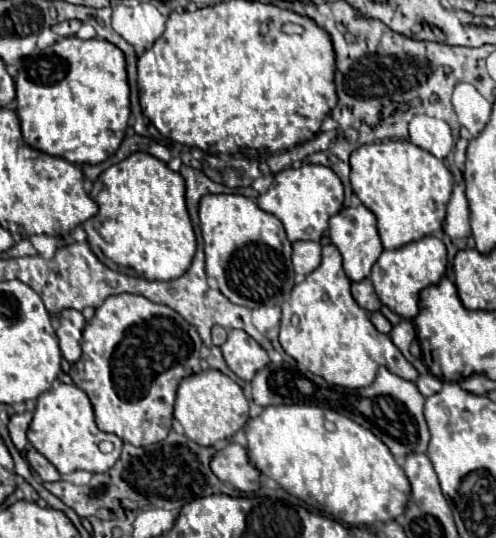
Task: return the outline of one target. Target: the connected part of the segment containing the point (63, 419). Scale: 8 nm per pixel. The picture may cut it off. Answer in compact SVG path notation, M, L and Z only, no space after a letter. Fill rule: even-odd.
M63 382L53 384L51 390L43 392L37 398L33 420L27 430L27 440L33 444L33 448L39 454L43 454L59 470L59 474L71 474L75 470L105 472L119 458L121 446L123 446L121 438L117 438L115 434L101 432L97 428L87 394L75 384L63 384ZM101 440L111 440L115 444L115 452L103 454L99 450Z

